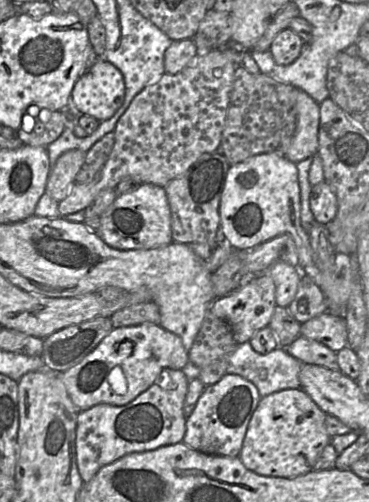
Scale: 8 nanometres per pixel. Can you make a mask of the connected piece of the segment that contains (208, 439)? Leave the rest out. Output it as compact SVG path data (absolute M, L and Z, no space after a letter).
M227 373L218 382L205 386L193 412L186 419L182 442L206 454L239 456L249 421L261 398L251 381Z

